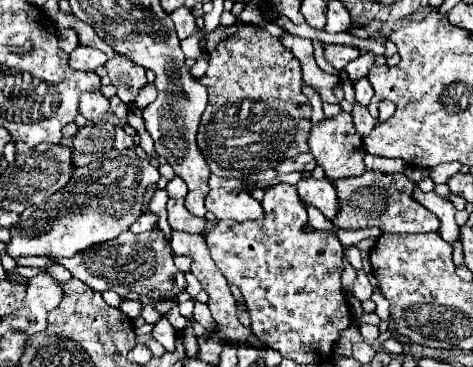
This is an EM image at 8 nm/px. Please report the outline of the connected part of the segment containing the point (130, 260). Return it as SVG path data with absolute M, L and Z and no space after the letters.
M154 228L138 236L132 234L130 230L122 232L118 238L108 240L104 244L94 244L92 248L86 248L84 252L78 252L72 258L54 258L54 256L48 258L68 268L72 278L82 280L96 292L114 290L120 296L128 296L130 292L134 292L138 296L146 296L158 302L158 300L172 300L176 298L176 294L186 290L186 278L182 272L176 272L170 254L172 250L166 234Z

